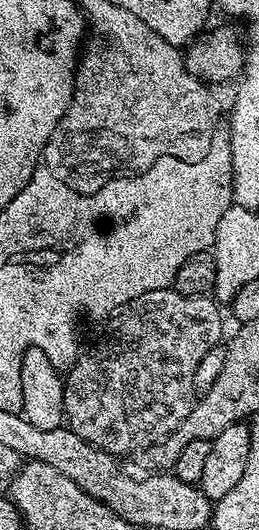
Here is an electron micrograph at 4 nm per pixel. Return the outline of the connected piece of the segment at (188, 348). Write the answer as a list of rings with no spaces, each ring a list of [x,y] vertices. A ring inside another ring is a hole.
[[[175,288],[144,292],[119,311],[104,325],[104,334],[89,353],[77,356],[75,368],[84,369],[84,381],[68,381],[65,386],[64,415],[67,428],[74,430],[86,443],[110,454],[136,453],[164,441],[193,412],[188,402],[188,389],[196,393],[194,371],[202,363],[202,355],[221,344],[222,317],[214,300],[196,293],[180,295]]]

